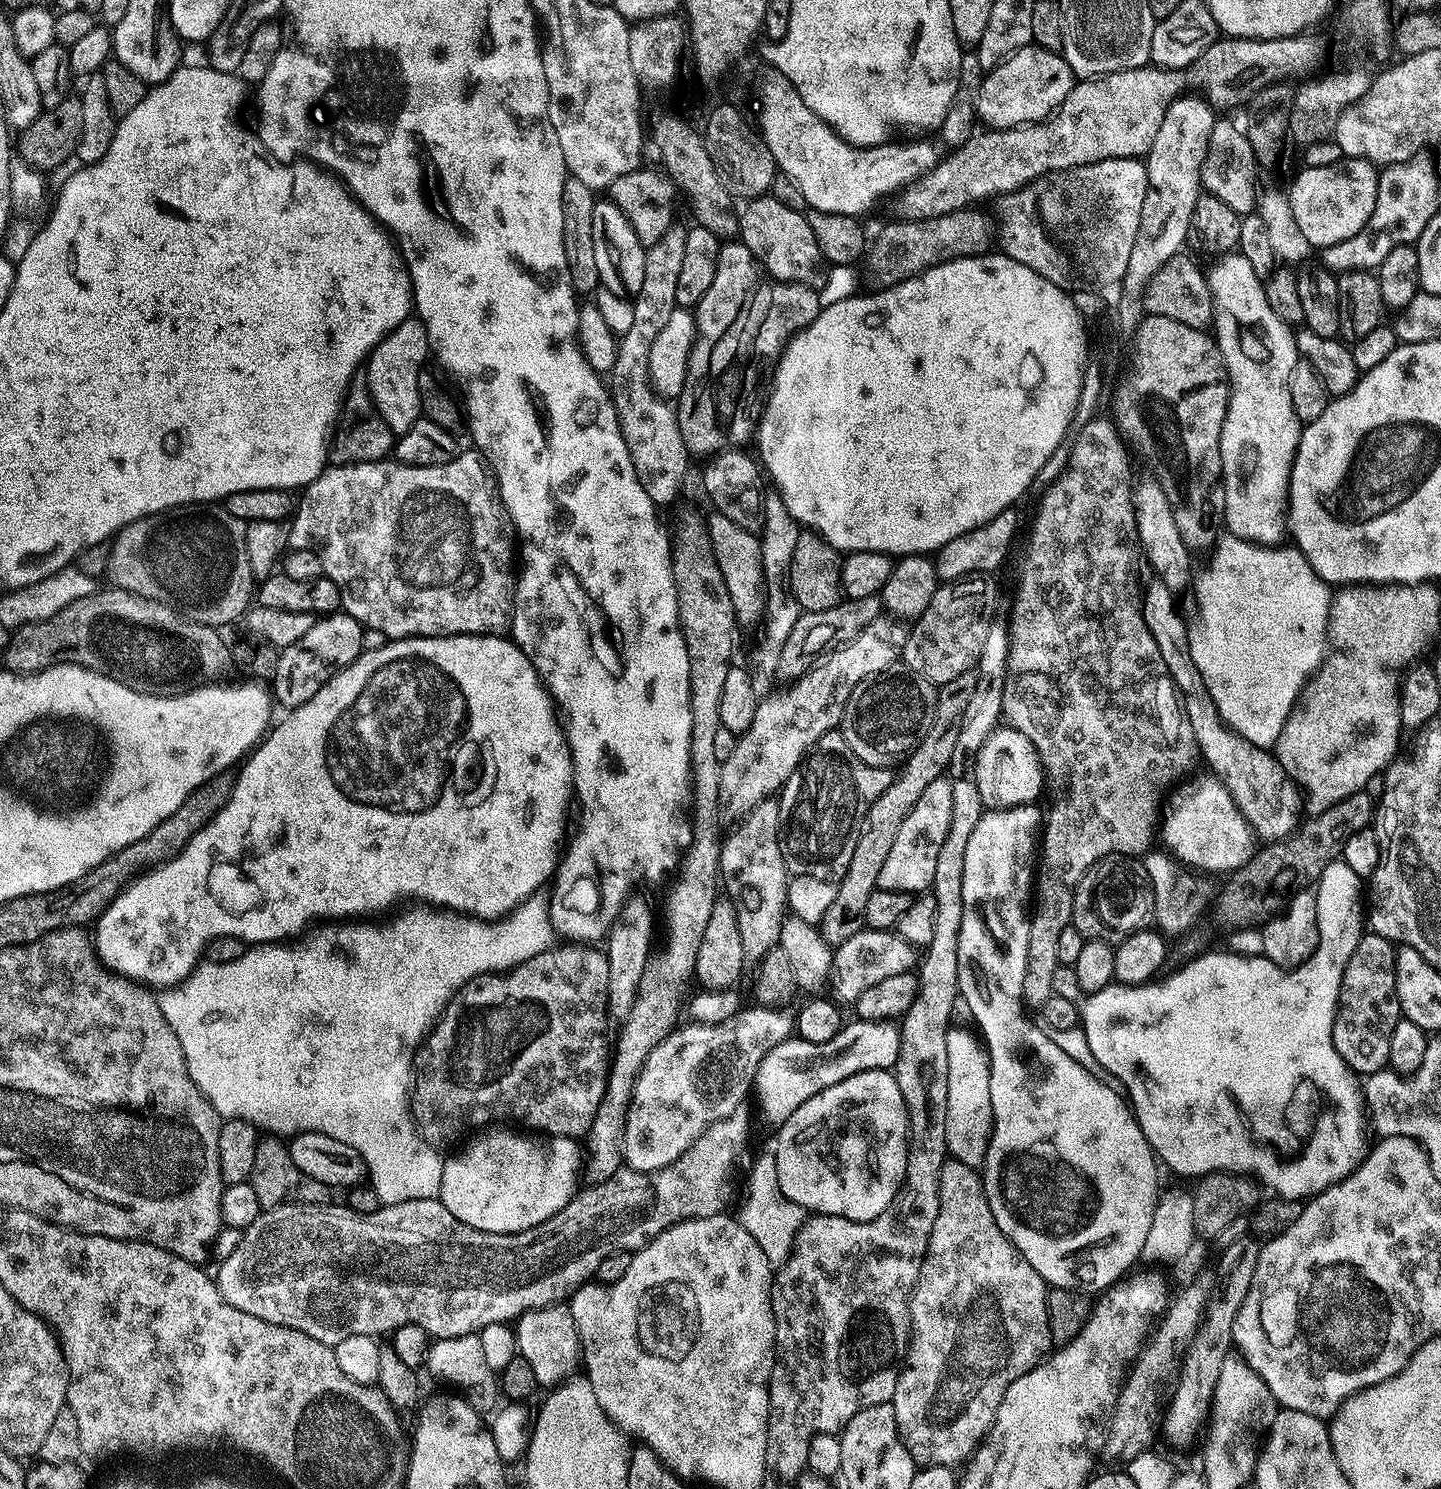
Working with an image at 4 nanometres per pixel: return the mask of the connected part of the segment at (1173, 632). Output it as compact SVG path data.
M1152 574L1152 575L1149 575L1149 577L1150 578L1148 581L1146 579L1143 581L1142 591L1140 594L1140 601L1142 602L1142 618L1146 618L1146 626L1150 626L1150 634L1154 634L1154 642L1158 642L1158 650L1160 653L1162 653L1162 662L1166 662L1166 670L1168 671L1168 675L1171 676L1172 681L1176 683L1176 690L1177 690L1177 692L1180 693L1180 699L1184 706L1184 713L1186 714L1186 718L1190 722L1190 730L1194 730L1194 734L1196 735L1196 746L1197 746L1199 755L1203 758L1203 760L1205 758L1205 763L1207 764L1207 767L1209 769L1211 769L1211 771L1220 778L1224 774L1224 766L1215 766L1215 764L1252 764L1252 768L1254 768L1254 766L1256 766L1256 774L1258 774L1258 782L1260 782L1260 790L1262 790L1262 818L1264 818L1264 820L1262 820L1262 826L1264 826L1264 822L1266 822L1266 812L1264 812L1264 802L1266 802L1266 800L1268 800L1268 806L1270 806L1270 808L1274 808L1274 810L1276 810L1276 804L1278 804L1278 802L1280 802L1280 791L1282 789L1282 786L1286 782L1284 768L1281 766L1280 763L1278 763L1278 761L1276 761L1276 757L1275 757L1275 755L1273 755L1273 753L1271 751L1268 751L1265 748L1258 748L1258 747L1254 746L1253 744L1251 744L1250 742L1246 742L1246 740L1244 738L1239 736L1236 732L1233 732L1232 729L1229 728L1228 725L1225 724L1224 720L1220 717L1220 715L1218 714L1218 710L1214 706L1214 702L1210 698L1210 694L1206 690L1206 682L1202 682L1202 674L1198 674L1198 666L1194 666L1194 658L1190 658L1190 646L1188 645L1188 638L1189 638L1190 633L1188 630L1188 626L1187 626L1185 617L1183 617L1183 618L1180 617L1180 612L1178 609L1176 609L1176 600L1174 597L1172 597L1172 596L1175 596L1173 589L1168 588L1166 586L1166 582L1162 582L1160 580L1159 576Z

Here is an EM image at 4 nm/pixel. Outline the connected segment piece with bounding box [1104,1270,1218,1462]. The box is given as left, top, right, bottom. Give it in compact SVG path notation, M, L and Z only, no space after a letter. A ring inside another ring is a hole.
M1205 1270L1196 1275L1196 1279L1185 1283L1180 1294L1171 1299L1168 1311L1159 1321L1158 1327L1153 1331L1140 1353L1136 1363L1127 1373L1120 1390L1120 1398L1116 1409L1112 1412L1110 1427L1107 1429L1108 1441L1104 1444L1104 1452L1112 1460L1127 1462L1133 1460L1138 1454L1149 1451L1152 1440L1152 1424L1160 1420L1160 1396L1156 1393L1156 1379L1160 1376L1160 1368L1175 1369L1178 1364L1176 1344L1187 1346L1198 1334L1201 1324L1204 1323L1208 1305L1218 1288L1218 1276Z

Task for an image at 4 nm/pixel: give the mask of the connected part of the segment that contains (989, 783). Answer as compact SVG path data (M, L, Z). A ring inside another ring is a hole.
M1011 726L997 727L988 736L976 754L974 767L974 779L982 794L985 809L988 810L1035 805L1044 784L1046 788L1046 771L1040 753L1030 742L1030 738L1026 738L1026 734Z

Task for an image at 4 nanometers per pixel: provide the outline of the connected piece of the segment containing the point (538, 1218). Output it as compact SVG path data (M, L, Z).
M512 1126L485 1127L471 1137L473 1140L457 1156L444 1160L438 1198L446 1206L446 1210L450 1210L454 1218L458 1218L458 1222L466 1222L466 1226L474 1226L474 1230L494 1234L530 1230L562 1211L576 1195L576 1180L578 1184L582 1176L581 1145L570 1136L525 1134L515 1130L520 1131Z

